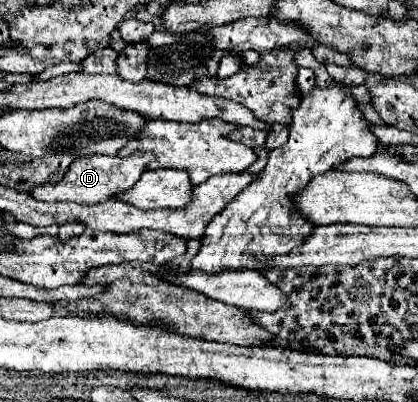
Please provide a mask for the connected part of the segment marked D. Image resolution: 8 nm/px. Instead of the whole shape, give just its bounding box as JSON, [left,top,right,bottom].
[29,153,155,205]

